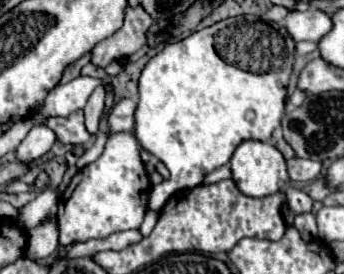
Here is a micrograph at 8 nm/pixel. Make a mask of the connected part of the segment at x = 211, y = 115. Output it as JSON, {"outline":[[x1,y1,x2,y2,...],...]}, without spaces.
{"outline":[[231,17,223,21,223,59,213,47,217,25,205,27,177,43,167,43,139,77,139,103,135,109,135,137,139,145,155,155,171,173,169,181,155,185,149,197,149,209,161,211,167,199,181,191,203,183,203,177,213,169,227,165,235,147,245,139,269,141,275,127,281,125,285,113,285,95,295,59,295,41,283,27,271,25,263,19]]}

